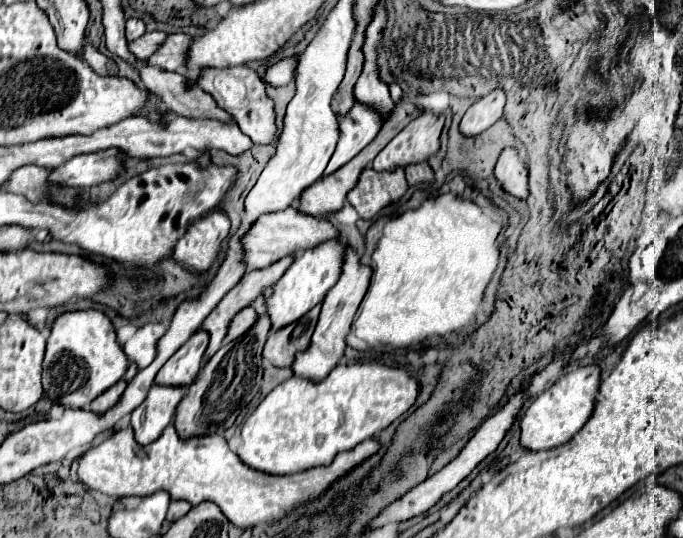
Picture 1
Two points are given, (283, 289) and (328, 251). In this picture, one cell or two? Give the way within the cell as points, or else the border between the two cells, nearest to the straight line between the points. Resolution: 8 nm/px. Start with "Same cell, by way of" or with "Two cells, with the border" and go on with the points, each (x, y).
Same cell, by way of (287, 292), (313, 279)

